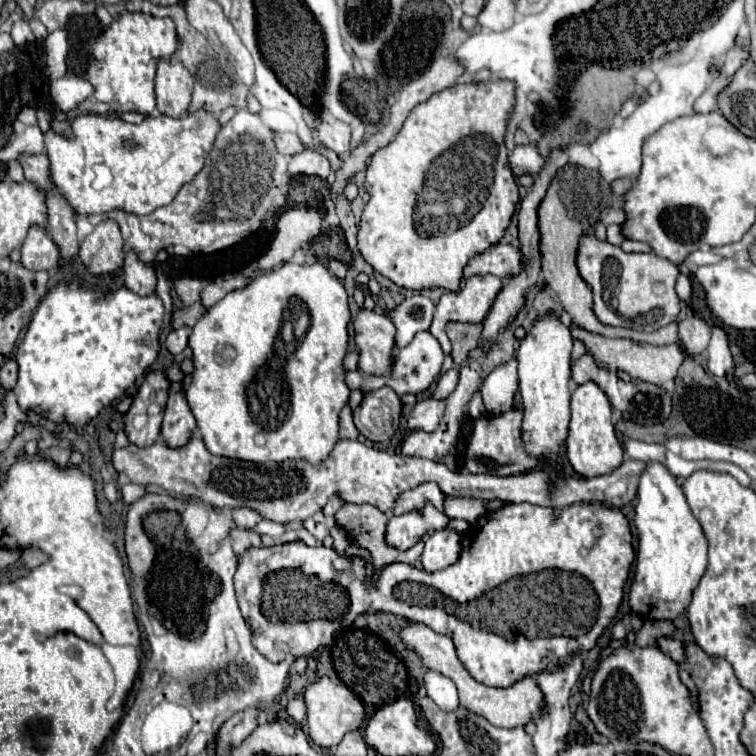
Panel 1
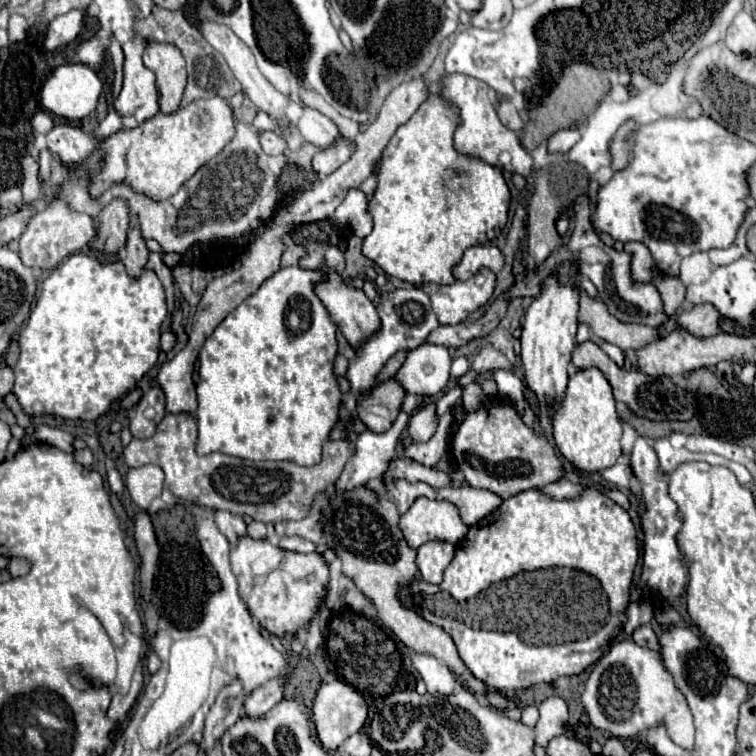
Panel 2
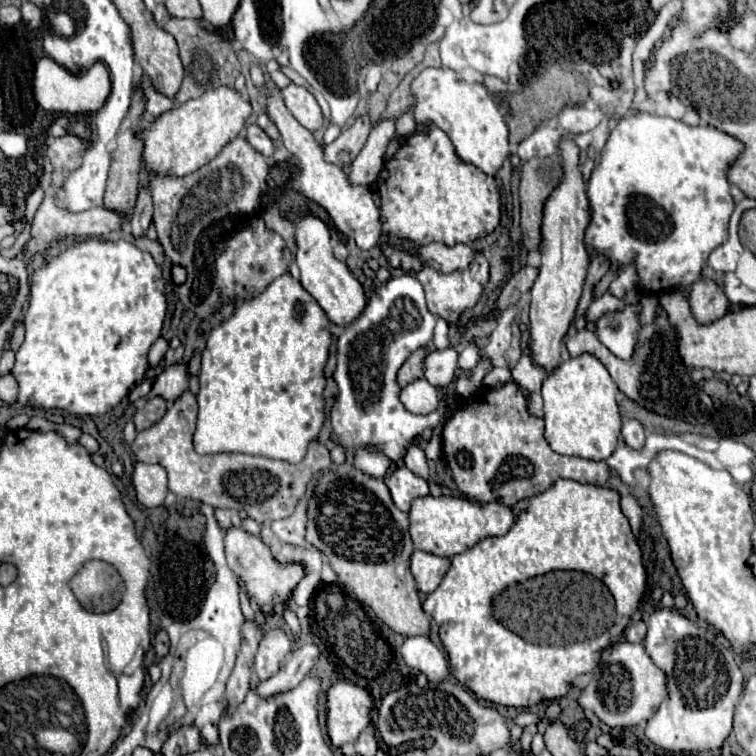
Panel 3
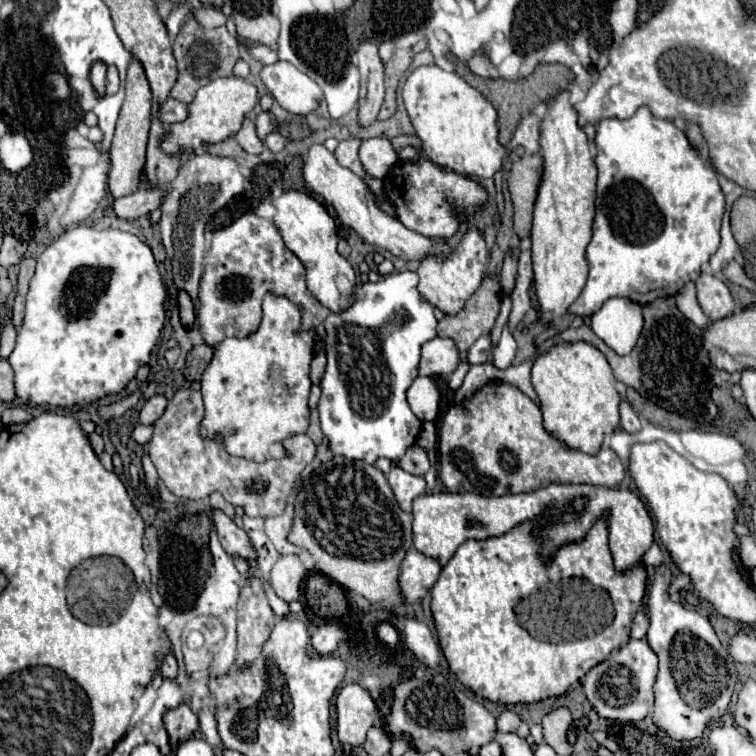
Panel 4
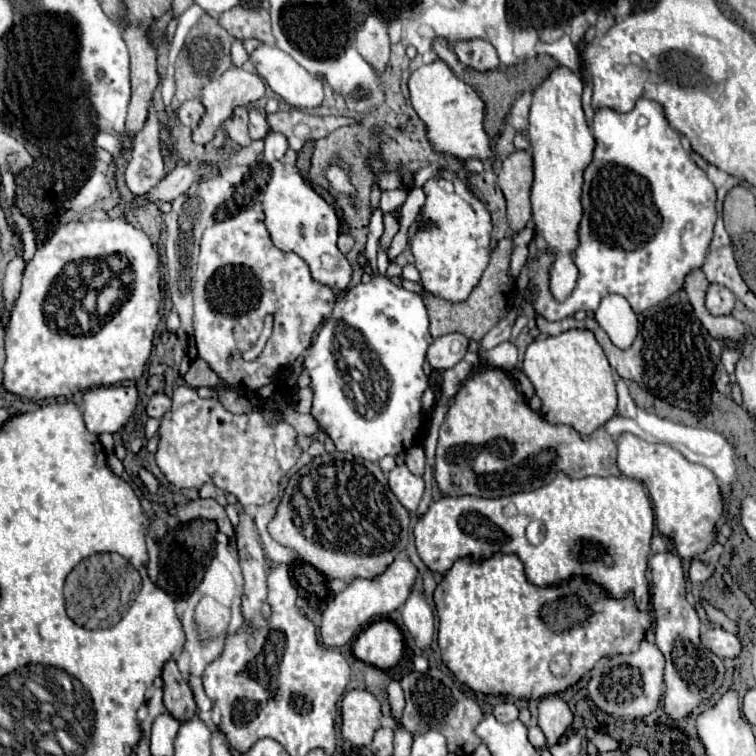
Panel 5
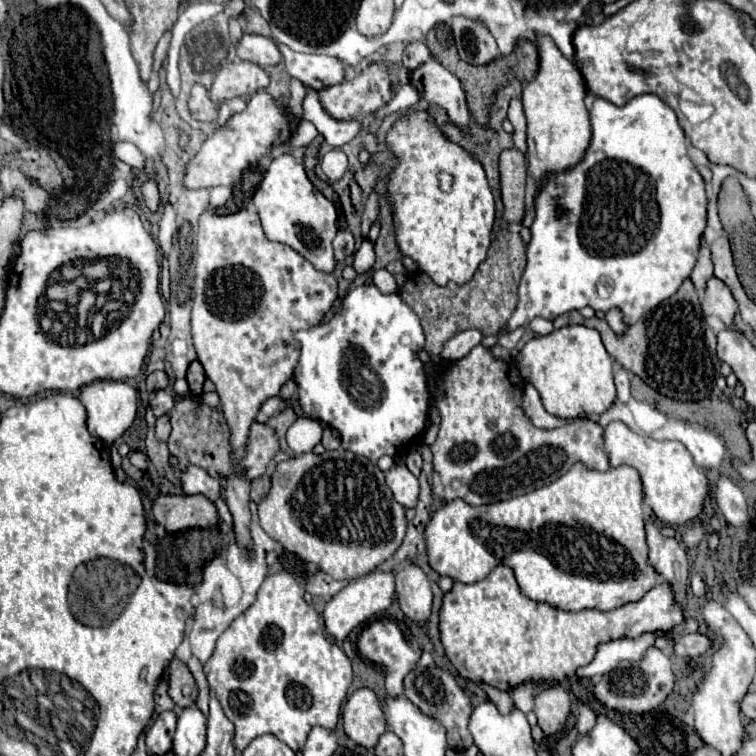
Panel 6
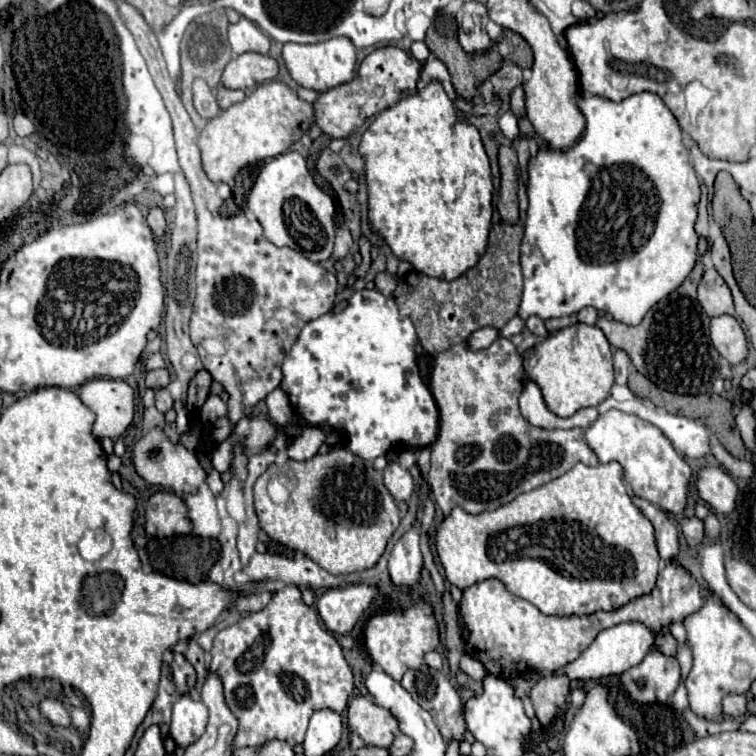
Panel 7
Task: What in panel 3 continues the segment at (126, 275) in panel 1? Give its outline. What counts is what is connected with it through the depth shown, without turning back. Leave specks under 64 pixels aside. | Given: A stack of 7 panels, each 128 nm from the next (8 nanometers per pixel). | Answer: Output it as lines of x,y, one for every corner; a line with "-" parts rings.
146,188
140,190
138,194
138,202
134,206
134,212
132,212
132,218
130,218
130,232
134,238
140,238
146,234
148,226
152,222
152,198
148,194

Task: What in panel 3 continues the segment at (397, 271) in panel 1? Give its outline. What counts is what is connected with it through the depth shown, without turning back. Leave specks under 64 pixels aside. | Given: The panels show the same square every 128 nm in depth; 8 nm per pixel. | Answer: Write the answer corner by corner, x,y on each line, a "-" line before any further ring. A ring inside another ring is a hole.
432,128
432,132
414,132
410,136
406,136
404,140
400,140
400,148
398,152
384,164
380,176
378,176
378,196
380,196
380,220
384,220
384,236
400,236
400,240
416,240
416,244
432,244
432,240
440,242
440,244
468,244
474,242
478,238
488,236
490,232
494,232
494,228
500,224
500,188
494,176
488,176
484,172
480,172
480,168
476,168
474,164
468,164
464,160
460,160
456,156
456,150
452,148
452,142
448,140
446,132
440,132
440,128
-
380,244
380,250
392,268
400,268
404,272
420,272
420,268
424,268
420,260
412,260
412,256
408,256
408,252
400,252
400,248
388,248
388,244

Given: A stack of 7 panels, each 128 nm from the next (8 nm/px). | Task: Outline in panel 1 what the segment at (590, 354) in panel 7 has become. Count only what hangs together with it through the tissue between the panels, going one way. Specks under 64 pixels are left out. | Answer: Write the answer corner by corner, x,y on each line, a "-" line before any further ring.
586,382
578,386
572,394
572,420
570,420
570,432
566,440
566,456
572,468
582,478
596,478
604,476
608,472
614,472
622,464
622,446
616,438
614,426
610,424
612,408
606,398
606,394
594,384

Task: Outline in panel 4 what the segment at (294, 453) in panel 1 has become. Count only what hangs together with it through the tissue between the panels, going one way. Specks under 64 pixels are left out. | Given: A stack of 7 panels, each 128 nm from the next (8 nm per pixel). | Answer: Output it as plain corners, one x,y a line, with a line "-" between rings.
268,292
264,296
264,302
262,302
262,322
260,322
260,328
244,338
224,338
220,344
214,346
214,356
212,360
208,362
204,374
202,374
202,400
204,400
204,420
200,422
200,434
202,436
208,436
208,440
212,440
212,436
220,436
220,440
224,440
224,448
228,454
232,456
242,456
246,460
252,460
252,462
260,462
260,460
270,460
270,458
280,458
284,456
284,440
288,436
296,436
296,434
304,434
310,426
310,408
308,408
308,396
310,396
310,388
312,388
312,382
310,382
310,362
314,358
314,342
316,342
316,334
314,334
314,328
308,328
304,330
302,328
302,308
292,304
286,296
276,296
272,292

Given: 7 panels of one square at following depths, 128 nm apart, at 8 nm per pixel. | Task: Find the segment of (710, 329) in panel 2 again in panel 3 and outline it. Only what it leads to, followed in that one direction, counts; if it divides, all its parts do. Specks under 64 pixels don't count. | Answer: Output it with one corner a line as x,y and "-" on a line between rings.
702,280
690,290
690,308
698,324
712,324
728,312
728,300
714,280

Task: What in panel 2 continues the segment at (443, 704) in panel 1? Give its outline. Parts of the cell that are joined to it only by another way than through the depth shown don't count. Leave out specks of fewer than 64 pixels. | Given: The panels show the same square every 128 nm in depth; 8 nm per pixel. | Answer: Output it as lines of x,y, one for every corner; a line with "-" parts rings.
412,654
412,662
418,668
418,672
422,674
428,686
428,692
432,696
452,696
456,688
456,680
452,672
440,660
426,656
426,654

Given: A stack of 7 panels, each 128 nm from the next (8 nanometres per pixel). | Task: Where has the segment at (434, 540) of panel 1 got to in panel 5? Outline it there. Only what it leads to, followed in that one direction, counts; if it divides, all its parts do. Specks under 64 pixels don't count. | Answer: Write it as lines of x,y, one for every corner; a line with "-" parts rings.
398,556
388,566
388,570
374,580
366,580
366,578
354,580
352,584
348,584
348,588
344,588
342,592
334,594
328,600
326,610
322,612
322,624
320,624
322,642
332,648
334,646
340,648
348,644
364,624
374,620
374,616
384,616
404,606
404,600
408,600
408,592
412,592
412,588
416,586
416,580
418,580
418,568
406,556

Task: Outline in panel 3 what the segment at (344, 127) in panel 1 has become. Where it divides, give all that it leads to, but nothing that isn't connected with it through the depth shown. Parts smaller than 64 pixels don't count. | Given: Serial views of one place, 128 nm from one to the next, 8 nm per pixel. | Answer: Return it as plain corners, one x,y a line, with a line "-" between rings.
290,84
288,88
282,90
282,94
284,94
288,110
304,128
308,128
310,132
316,132
322,128
322,124
324,124
322,110
320,110
316,98
306,88
302,88
298,84

